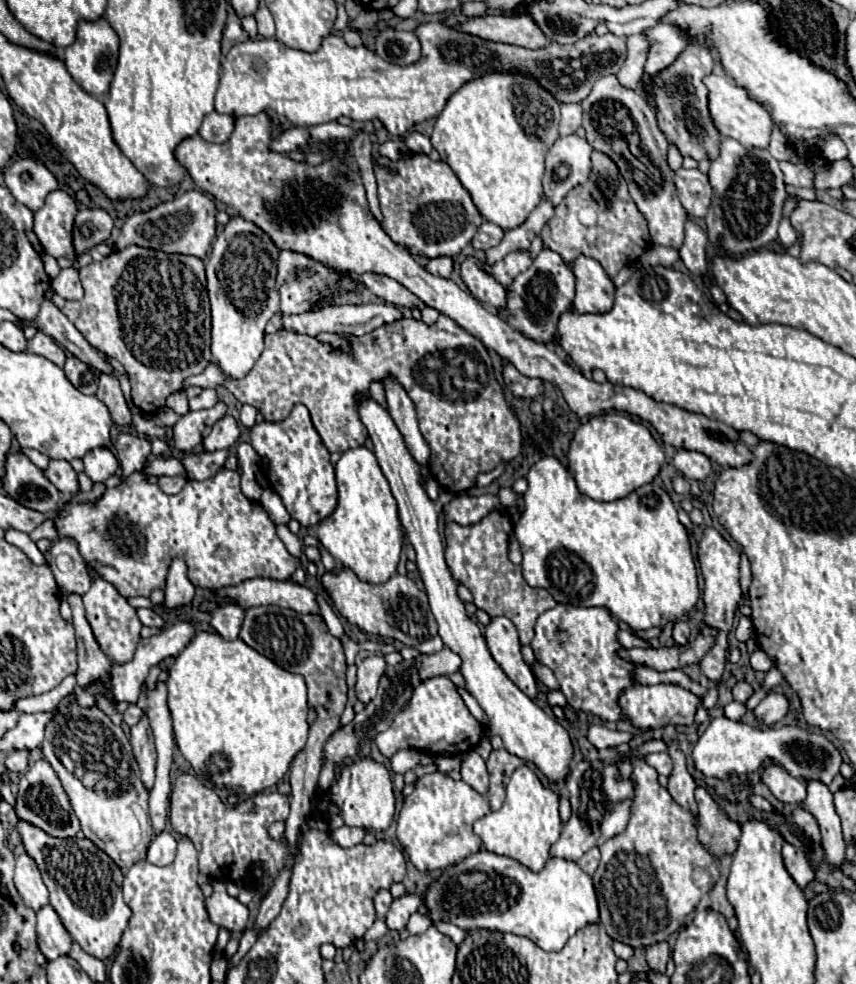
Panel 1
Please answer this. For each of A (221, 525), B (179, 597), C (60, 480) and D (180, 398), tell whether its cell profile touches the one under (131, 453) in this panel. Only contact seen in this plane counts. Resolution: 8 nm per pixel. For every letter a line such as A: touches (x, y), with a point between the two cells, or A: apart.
A: touches (132, 473)
B: apart
C: apart
D: apart

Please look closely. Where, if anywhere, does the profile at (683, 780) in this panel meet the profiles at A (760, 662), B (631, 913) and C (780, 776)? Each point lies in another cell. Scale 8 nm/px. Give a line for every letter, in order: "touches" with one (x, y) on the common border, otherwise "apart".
A: apart
B: touches (678, 803)
C: apart

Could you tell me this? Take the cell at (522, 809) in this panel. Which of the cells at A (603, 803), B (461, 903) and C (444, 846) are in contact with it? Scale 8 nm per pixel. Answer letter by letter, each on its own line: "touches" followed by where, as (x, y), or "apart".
A: touches (555, 841)
B: touches (516, 860)
C: touches (474, 830)

